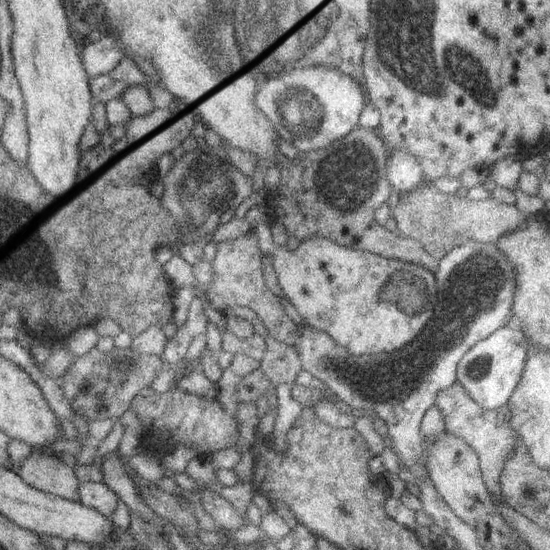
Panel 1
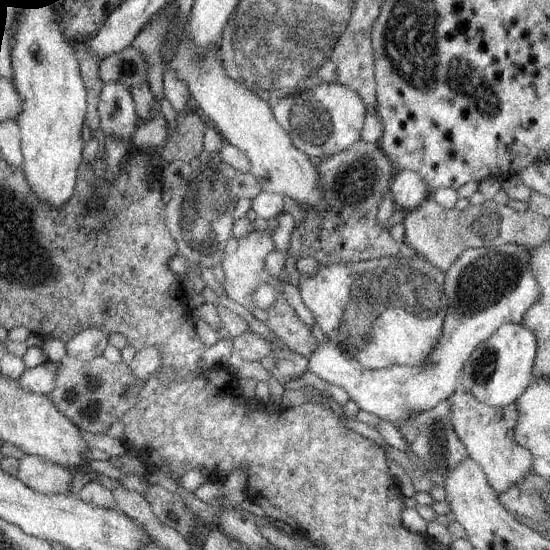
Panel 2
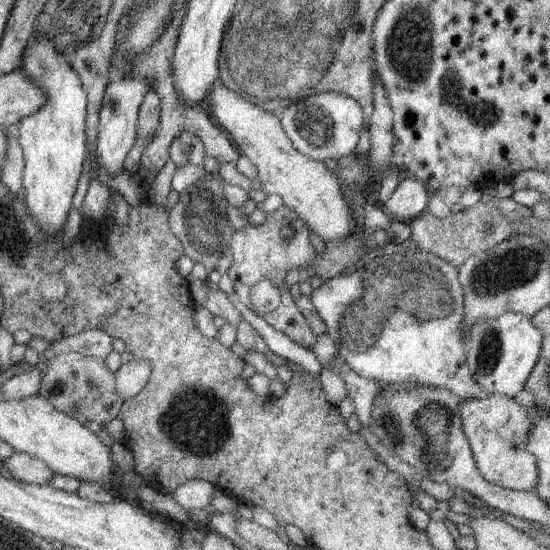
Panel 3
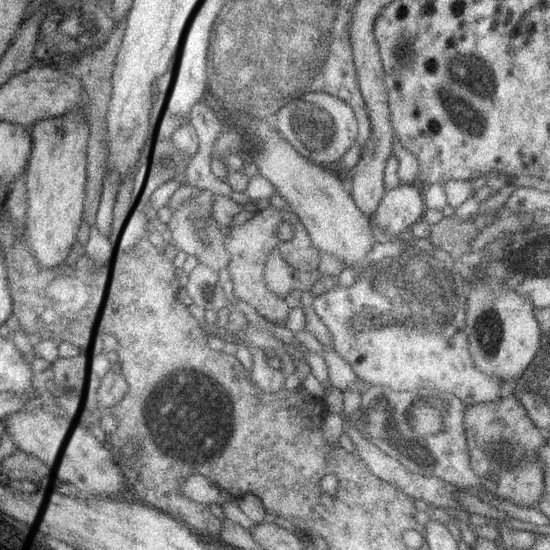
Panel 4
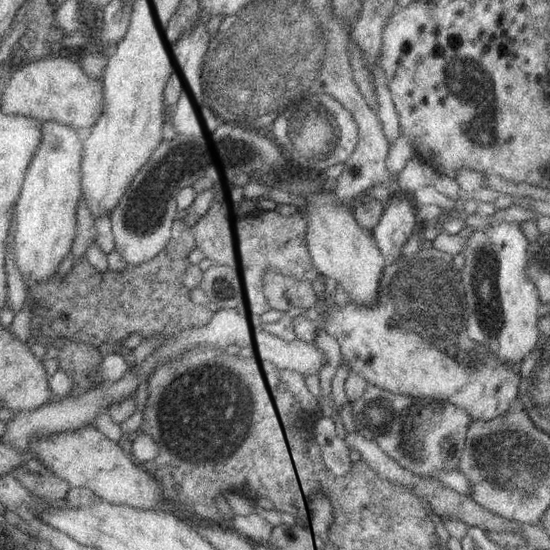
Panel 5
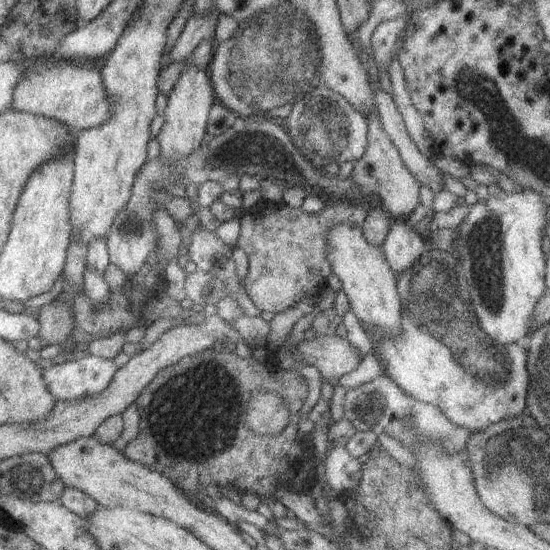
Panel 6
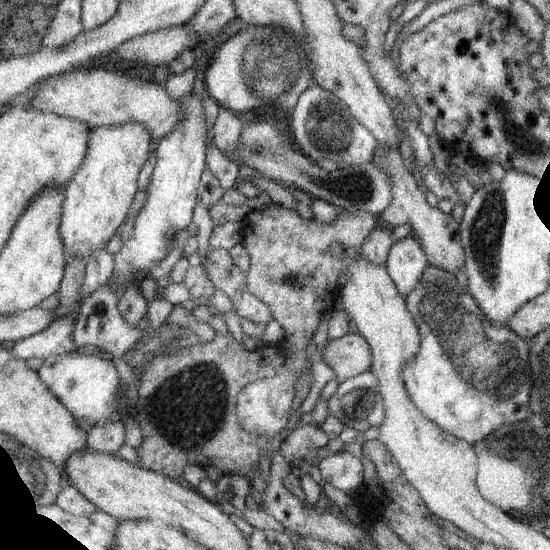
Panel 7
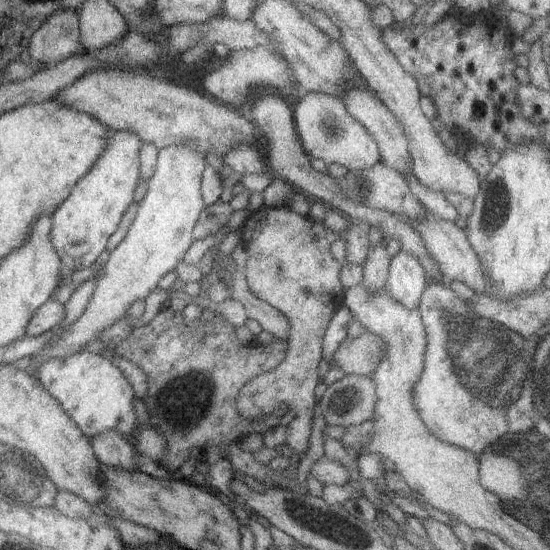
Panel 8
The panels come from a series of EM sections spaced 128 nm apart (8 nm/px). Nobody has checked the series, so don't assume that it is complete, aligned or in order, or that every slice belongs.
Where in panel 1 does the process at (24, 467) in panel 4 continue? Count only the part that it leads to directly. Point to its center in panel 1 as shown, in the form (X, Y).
(46, 473)

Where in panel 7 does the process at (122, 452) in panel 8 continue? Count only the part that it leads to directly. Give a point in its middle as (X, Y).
(106, 440)

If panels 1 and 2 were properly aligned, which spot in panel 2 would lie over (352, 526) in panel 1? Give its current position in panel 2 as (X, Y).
(354, 528)

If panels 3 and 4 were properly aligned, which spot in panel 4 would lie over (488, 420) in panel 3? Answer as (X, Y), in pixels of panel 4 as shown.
(485, 419)

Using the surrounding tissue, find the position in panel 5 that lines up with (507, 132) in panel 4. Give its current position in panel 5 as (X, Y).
(506, 136)

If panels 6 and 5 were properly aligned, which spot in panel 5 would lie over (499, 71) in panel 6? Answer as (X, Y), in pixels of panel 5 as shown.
(493, 73)

